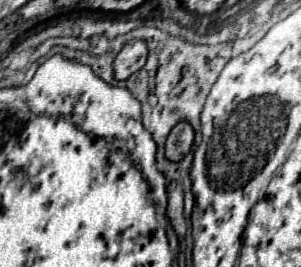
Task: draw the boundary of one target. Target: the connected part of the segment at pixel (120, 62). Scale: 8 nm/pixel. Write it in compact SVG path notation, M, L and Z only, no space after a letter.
M131 41L115 57L115 79L129 79L129 75L143 69L147 61L147 43Z

